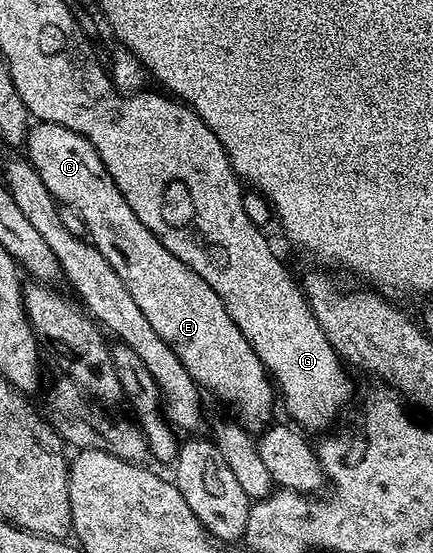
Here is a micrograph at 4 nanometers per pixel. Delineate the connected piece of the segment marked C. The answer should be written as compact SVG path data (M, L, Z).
M36 120L27 130L25 156L37 175L41 175L41 183L49 187L56 202L73 207L73 211L85 219L86 236L97 251L104 254L110 249L128 251L138 241L139 224L133 215L133 207L125 203L125 195L85 135L58 123Z

